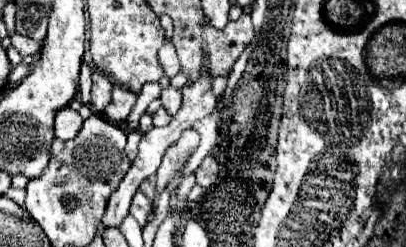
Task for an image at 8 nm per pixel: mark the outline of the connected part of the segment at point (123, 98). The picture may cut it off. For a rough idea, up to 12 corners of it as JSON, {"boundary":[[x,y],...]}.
{"boundary":[[113,87],[113,101],[105,115],[111,123],[127,119],[137,97]]}

